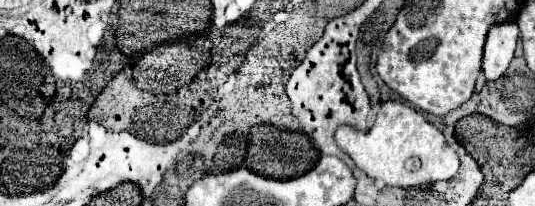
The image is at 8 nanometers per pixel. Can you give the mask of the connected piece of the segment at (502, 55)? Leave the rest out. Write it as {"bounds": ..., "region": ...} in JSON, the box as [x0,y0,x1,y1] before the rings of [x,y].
{"bounds":[483,22,519,80],"region":[[[515,22],[491,26],[483,52],[483,72],[487,80],[497,80],[507,70],[517,46],[517,36],[519,28]]]}

